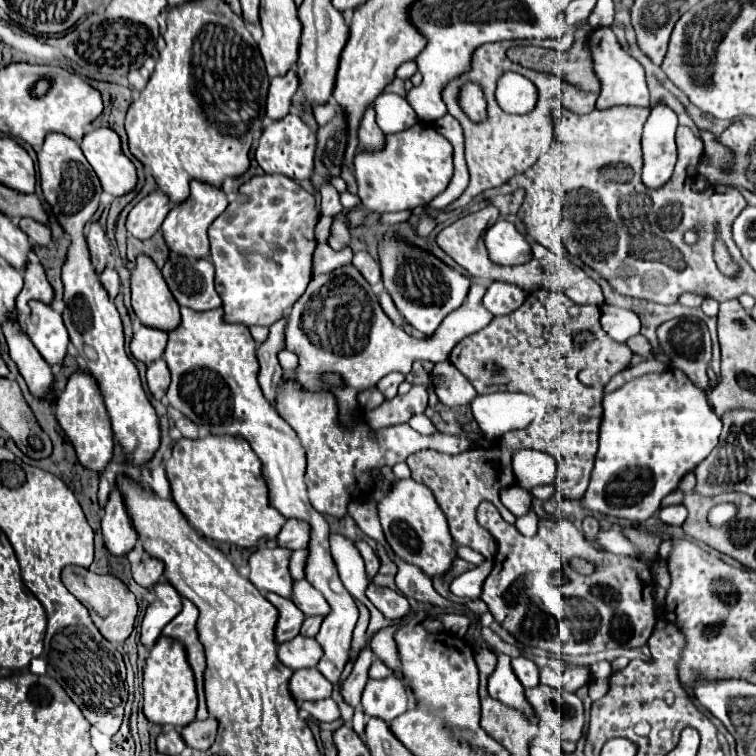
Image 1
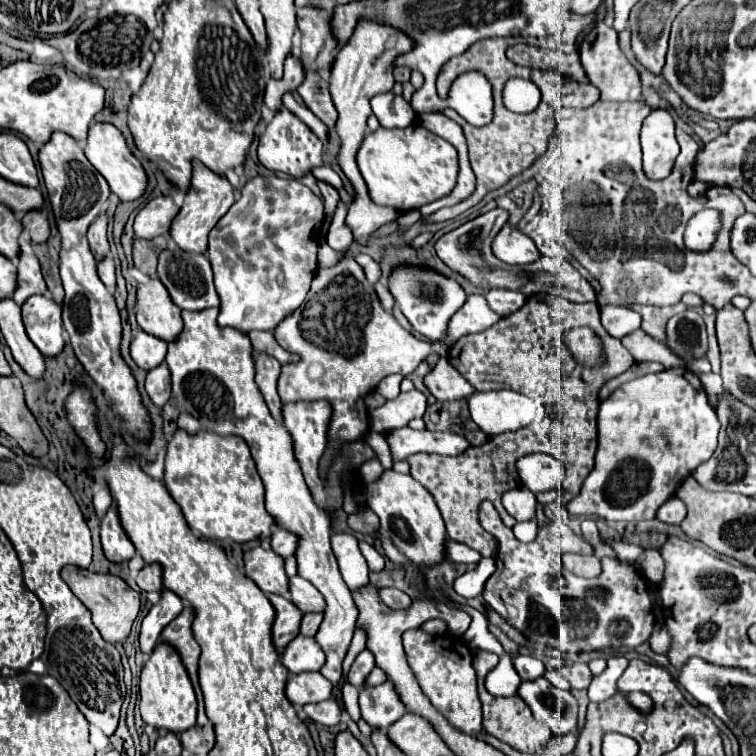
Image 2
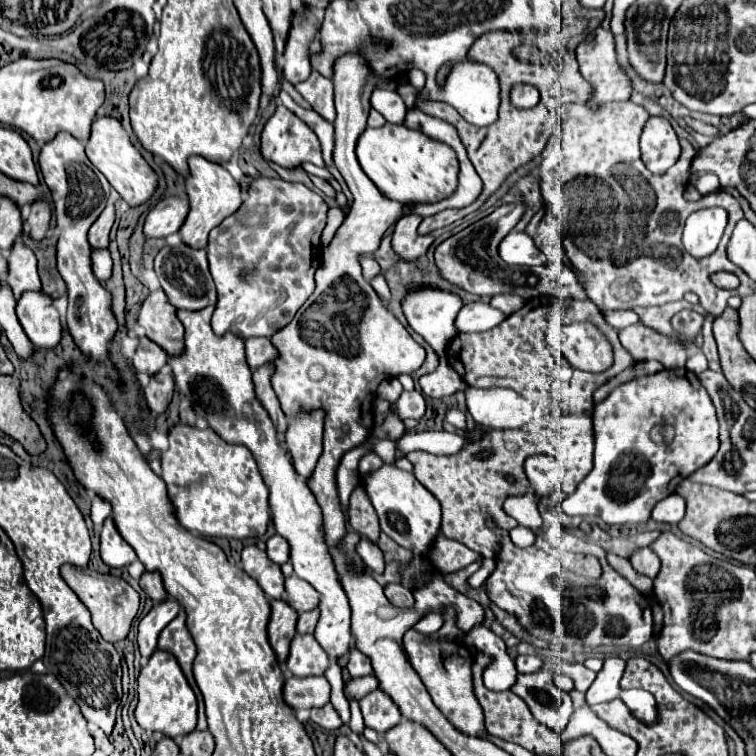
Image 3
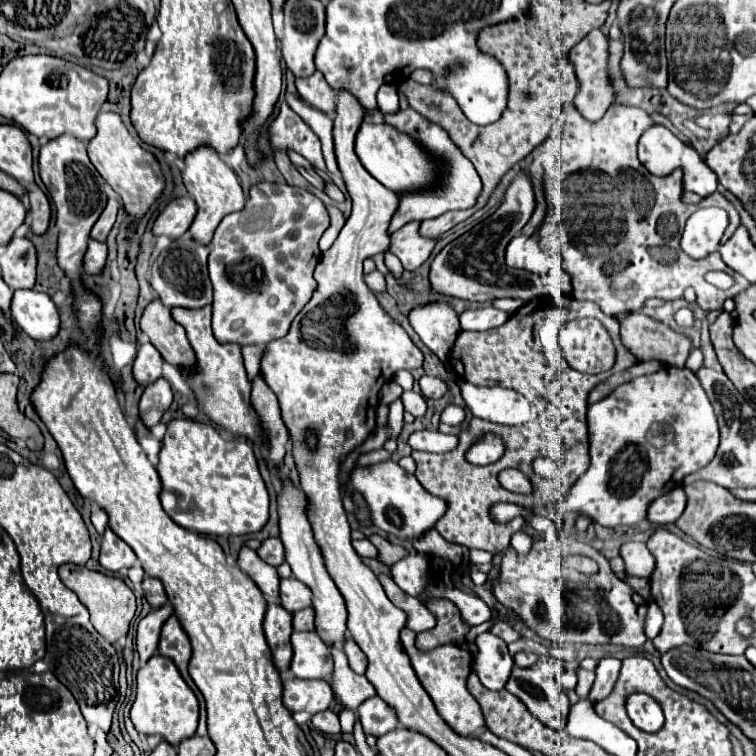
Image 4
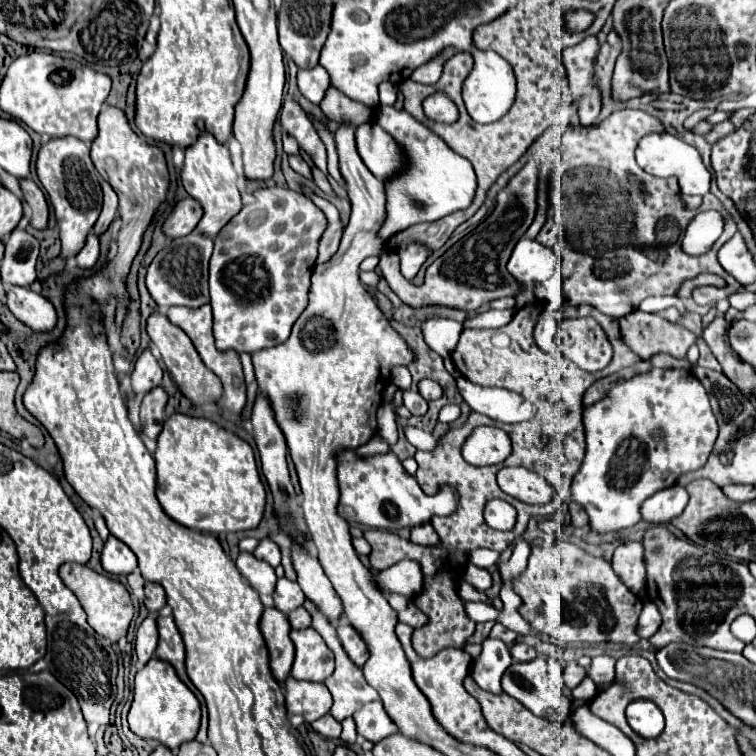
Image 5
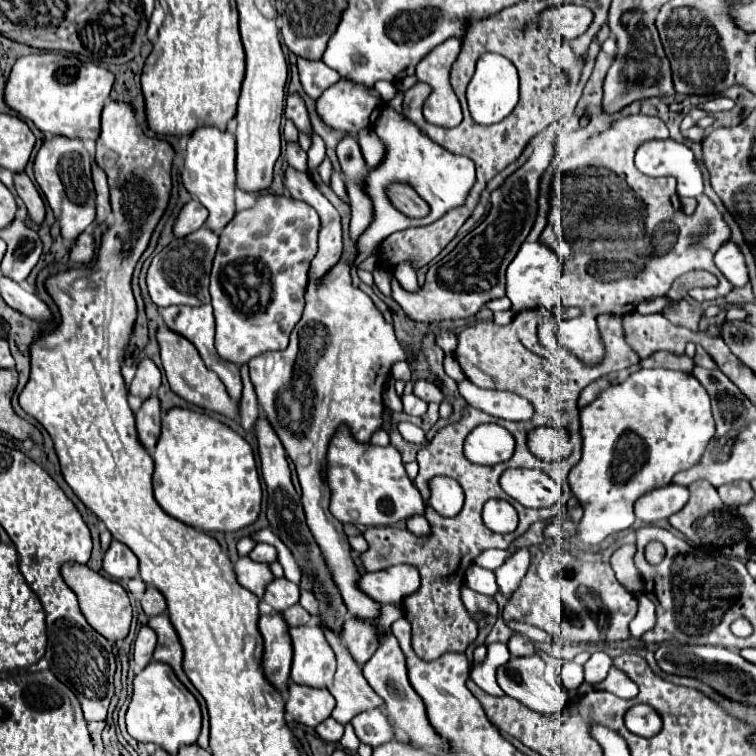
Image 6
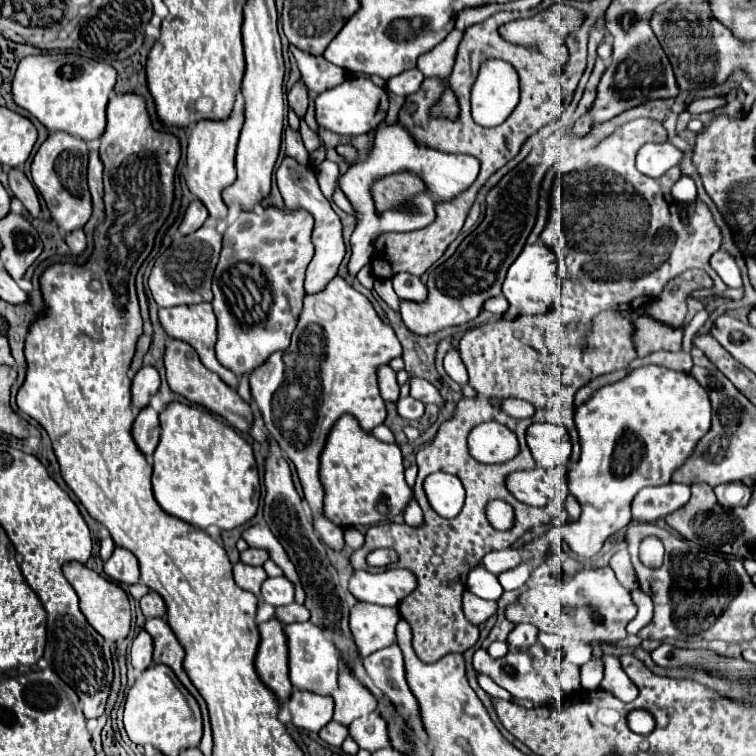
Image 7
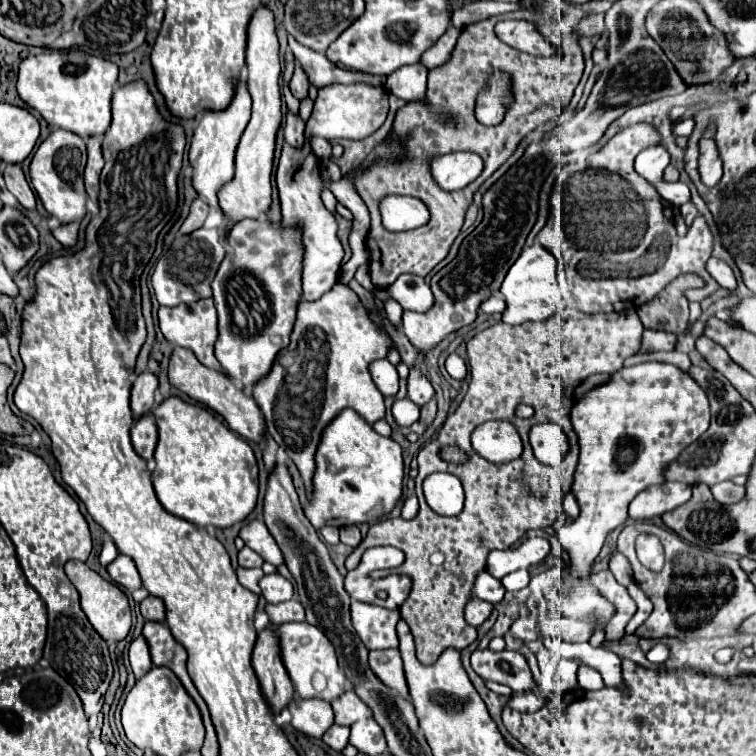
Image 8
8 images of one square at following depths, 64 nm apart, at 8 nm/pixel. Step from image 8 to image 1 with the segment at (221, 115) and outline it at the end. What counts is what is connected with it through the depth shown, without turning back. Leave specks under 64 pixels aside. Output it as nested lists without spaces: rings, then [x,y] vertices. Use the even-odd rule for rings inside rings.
[[[192,182],[190,184],[190,196],[184,204],[172,206],[168,216],[164,218],[162,224],[162,236],[166,240],[166,246],[186,258],[192,260],[200,260],[200,258],[208,258],[210,256],[210,248],[208,248],[208,226],[224,212],[224,208],[228,206],[226,194],[222,192],[222,188],[212,188],[208,184],[202,182]]]

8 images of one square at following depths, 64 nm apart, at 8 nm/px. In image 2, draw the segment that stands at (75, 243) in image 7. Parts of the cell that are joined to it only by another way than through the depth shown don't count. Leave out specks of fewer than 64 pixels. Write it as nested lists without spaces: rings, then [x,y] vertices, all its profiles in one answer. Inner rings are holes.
[[[110,256],[98,262],[98,276],[110,292],[116,290],[116,270],[114,270],[114,262],[110,260]]]

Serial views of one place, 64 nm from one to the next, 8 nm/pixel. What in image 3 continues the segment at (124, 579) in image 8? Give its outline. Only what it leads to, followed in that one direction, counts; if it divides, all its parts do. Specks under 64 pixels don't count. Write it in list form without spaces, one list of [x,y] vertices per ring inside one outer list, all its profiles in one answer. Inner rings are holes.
[[[112,518],[104,520],[100,556],[102,556],[102,560],[104,560],[108,566],[112,566],[112,568],[130,566],[130,564],[138,558],[136,552],[132,552],[130,544],[116,532],[116,524],[114,524]]]

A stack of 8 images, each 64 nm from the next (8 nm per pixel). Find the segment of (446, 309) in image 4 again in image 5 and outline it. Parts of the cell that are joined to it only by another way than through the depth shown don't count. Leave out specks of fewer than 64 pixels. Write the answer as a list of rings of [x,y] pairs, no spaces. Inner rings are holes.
[[[426,318],[420,322],[420,330],[424,336],[424,342],[438,352],[442,358],[448,358],[452,354],[452,350],[458,344],[460,332],[462,332],[462,324],[456,320],[448,320],[448,318]]]

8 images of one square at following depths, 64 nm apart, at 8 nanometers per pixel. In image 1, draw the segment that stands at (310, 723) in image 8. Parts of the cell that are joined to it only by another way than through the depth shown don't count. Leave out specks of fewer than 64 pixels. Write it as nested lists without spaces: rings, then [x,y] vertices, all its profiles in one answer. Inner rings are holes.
[[[304,668],[296,670],[290,678],[290,692],[296,698],[296,702],[304,700],[322,700],[332,694],[332,684],[320,676],[316,668]]]

